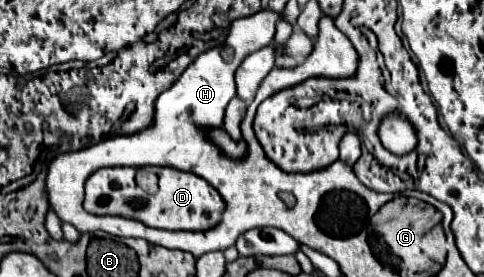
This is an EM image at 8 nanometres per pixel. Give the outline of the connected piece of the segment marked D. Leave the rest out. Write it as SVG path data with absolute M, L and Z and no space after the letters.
M106 167L94 171L86 181L84 209L92 215L120 215L138 219L148 227L174 231L206 231L220 221L224 201L220 193L204 179L172 167L152 167L152 171L160 177L160 189L154 195L144 193L134 183L136 167Z

